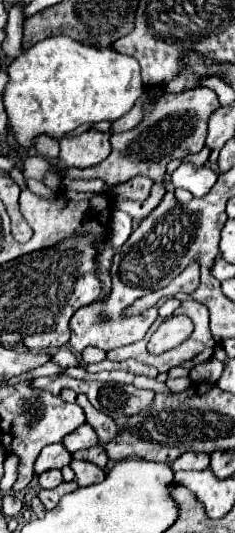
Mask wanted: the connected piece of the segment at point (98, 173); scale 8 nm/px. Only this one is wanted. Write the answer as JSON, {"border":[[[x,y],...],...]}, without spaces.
{"border":[[[195,87],[181,93],[167,93],[163,91],[151,105],[147,105],[147,113],[143,113],[143,121],[125,133],[111,135],[111,155],[101,161],[99,165],[87,167],[87,169],[57,169],[43,157],[25,157],[23,161],[23,177],[25,179],[37,179],[43,181],[47,173],[55,173],[61,179],[101,179],[107,187],[119,185],[123,181],[129,181],[137,175],[151,177],[155,183],[161,183],[167,171],[167,163],[173,159],[183,159],[189,153],[197,153],[205,145],[207,135],[207,121],[211,113],[219,109],[219,101],[215,97],[213,89],[207,87]]]}

